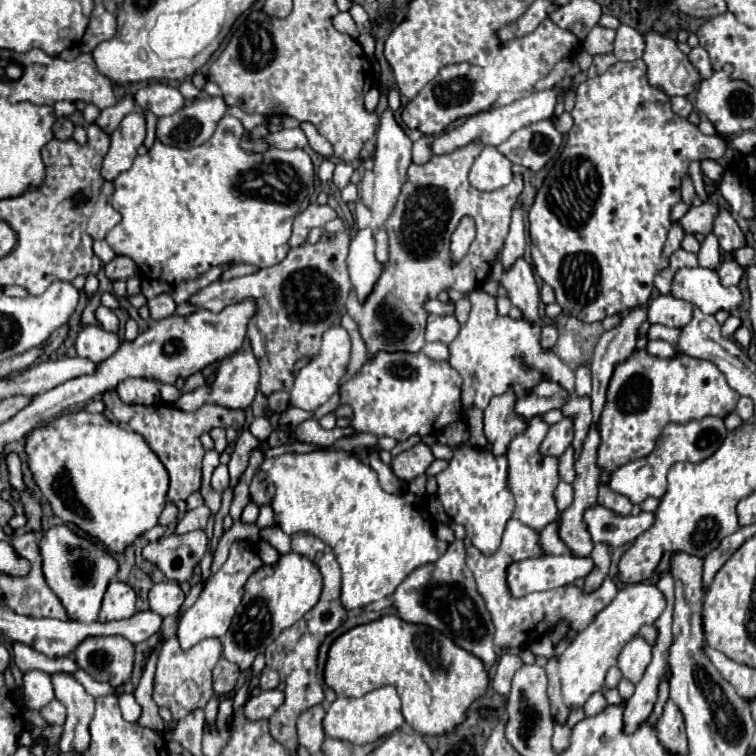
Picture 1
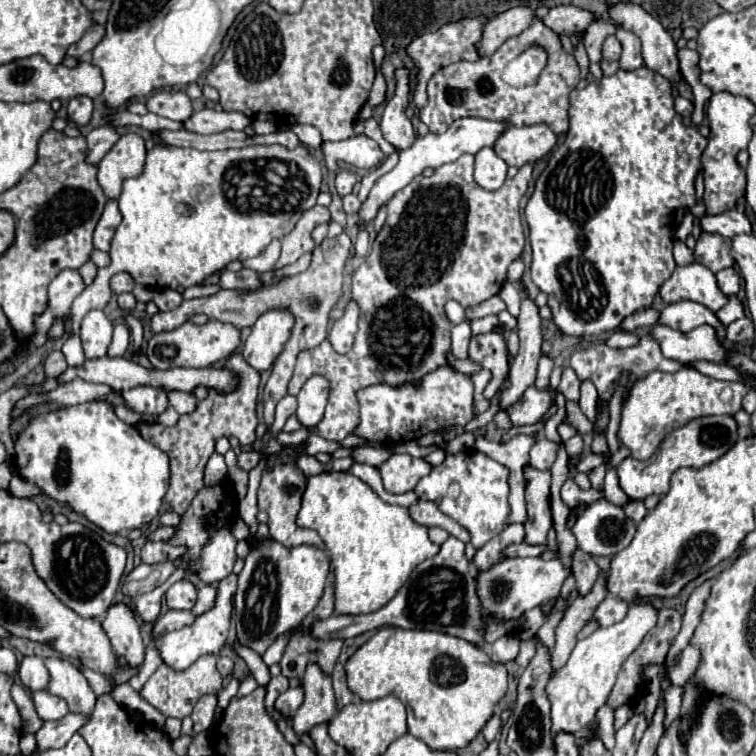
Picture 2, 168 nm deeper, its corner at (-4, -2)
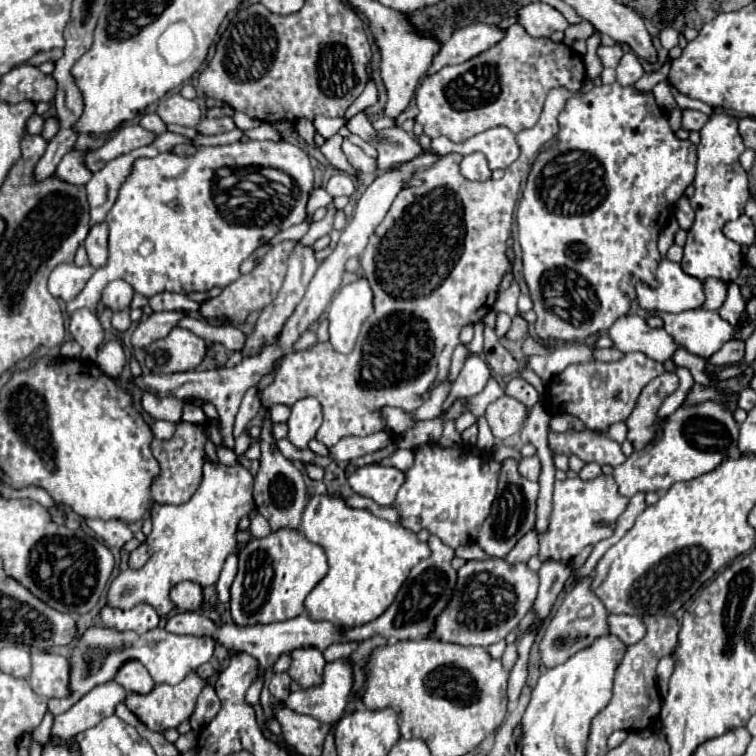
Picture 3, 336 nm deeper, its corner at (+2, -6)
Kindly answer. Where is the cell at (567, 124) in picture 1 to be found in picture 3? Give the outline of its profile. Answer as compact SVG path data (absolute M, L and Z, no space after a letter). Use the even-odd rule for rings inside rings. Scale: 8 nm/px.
M514 24L508 28L506 36L486 52L470 58L468 62L446 66L438 74L424 78L414 96L416 106L420 110L416 120L422 124L424 134L428 134L430 138L448 136L452 142L464 142L470 136L476 136L494 126L506 126L512 132L520 132L532 128L538 122L546 94L552 88L564 86L572 92L578 92L584 86L584 80L586 80L584 60L582 56L578 58L578 54L570 46L556 44L550 38L532 38L524 32L522 26Z

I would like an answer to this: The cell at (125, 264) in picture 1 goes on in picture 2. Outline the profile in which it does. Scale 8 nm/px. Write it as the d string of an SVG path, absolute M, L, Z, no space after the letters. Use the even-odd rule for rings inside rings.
M120 272L120 274L112 276L112 280L110 280L110 288L112 288L114 294L132 292L132 288L134 288L134 280L132 280L132 276L128 276L126 272Z

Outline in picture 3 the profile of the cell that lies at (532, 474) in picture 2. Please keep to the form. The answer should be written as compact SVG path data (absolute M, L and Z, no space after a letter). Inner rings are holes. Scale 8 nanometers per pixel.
M530 530L526 536L518 540L518 544L510 550L506 560L510 564L518 564L518 562L528 562L536 554L538 554L538 536L534 530Z

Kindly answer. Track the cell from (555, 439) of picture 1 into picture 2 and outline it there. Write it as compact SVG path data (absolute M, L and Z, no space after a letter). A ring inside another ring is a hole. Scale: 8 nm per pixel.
M548 438L538 440L530 450L530 464L536 470L548 470L556 460L558 448L560 448L560 444L556 444L556 442L548 440Z

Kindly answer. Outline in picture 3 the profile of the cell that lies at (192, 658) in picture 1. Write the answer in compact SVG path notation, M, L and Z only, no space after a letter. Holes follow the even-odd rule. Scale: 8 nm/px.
M190 672L180 684L176 684L176 686L170 686L170 684L158 684L150 694L128 694L126 696L126 700L124 700L124 704L128 706L128 710L130 712L134 712L136 716L138 716L138 720L144 724L144 726L148 726L150 730L154 730L154 732L164 732L164 730L168 730L168 728L176 728L176 726L180 726L182 722L186 722L190 716L192 716L192 712L194 712L194 708L196 708L196 698L198 698L198 694L202 692L202 688L204 688L204 680L200 678L200 676L196 676L194 672Z

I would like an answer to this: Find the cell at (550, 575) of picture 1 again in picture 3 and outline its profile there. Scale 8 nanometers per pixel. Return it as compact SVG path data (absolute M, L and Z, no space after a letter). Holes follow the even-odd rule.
M500 558L470 560L458 570L458 582L454 596L446 606L446 612L438 616L434 632L430 636L460 646L490 646L504 640L526 616L538 594L538 574L526 564L510 564Z

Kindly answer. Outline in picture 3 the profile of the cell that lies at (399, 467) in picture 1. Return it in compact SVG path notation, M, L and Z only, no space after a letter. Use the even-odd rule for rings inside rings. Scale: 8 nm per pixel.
M364 466L358 468L348 484L360 496L372 498L378 506L392 506L398 488L404 482L404 472L392 466Z

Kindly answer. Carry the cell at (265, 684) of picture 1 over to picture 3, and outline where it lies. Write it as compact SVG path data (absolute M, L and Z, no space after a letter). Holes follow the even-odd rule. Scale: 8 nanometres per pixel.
M280 672L280 674L272 676L268 688L276 700L284 702L286 696L290 696L290 682L292 682L292 678L288 676L288 672Z

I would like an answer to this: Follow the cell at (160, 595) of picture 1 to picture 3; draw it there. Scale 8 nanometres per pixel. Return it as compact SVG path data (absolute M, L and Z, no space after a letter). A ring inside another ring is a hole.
M180 582L172 588L170 596L180 610L198 610L204 602L204 588L194 582Z

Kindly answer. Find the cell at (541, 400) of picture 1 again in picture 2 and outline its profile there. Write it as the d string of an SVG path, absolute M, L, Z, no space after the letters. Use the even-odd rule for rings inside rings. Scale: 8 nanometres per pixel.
M530 386L522 400L518 400L508 412L514 426L530 426L542 422L544 414L552 406L552 396L548 390L540 390L536 386Z

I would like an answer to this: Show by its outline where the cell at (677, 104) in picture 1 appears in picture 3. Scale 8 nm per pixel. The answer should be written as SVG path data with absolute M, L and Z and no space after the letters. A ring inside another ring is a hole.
M682 110L682 128L684 130L700 130L706 122L708 122L710 116L702 114L702 112L696 112L696 110Z

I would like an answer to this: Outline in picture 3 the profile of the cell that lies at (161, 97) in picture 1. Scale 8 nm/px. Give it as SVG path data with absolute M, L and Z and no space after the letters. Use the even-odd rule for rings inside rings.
M178 92L160 100L156 112L166 124L180 124L180 126L196 126L202 116L196 100L186 100Z

